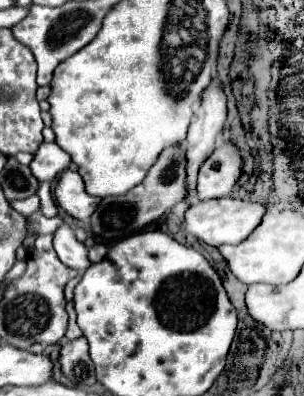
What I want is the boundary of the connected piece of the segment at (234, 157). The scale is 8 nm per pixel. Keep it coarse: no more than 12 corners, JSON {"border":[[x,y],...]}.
{"border":[[219,144],[199,168],[199,200],[227,196],[245,160]]}

